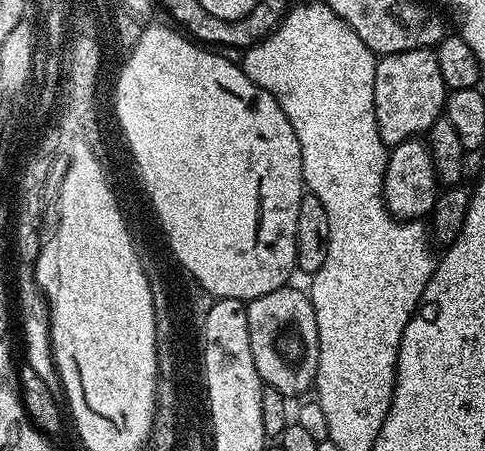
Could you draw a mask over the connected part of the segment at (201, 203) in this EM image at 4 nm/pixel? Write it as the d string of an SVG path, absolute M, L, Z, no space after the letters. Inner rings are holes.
M145 26L141 39L127 52L128 60L119 68L117 81L122 89L122 118L124 128L132 138L132 148L140 155L142 175L148 178L148 188L156 195L156 208L164 215L166 231L172 235L172 243L188 267L196 270L202 289L208 290L216 299L242 299L251 301L274 289L285 286L296 268L296 226L298 225L299 202L306 194L304 174L302 173L302 149L298 137L278 101L268 91L257 87L250 77L246 77L243 66L216 56L209 49L197 45L187 34L168 27Z

